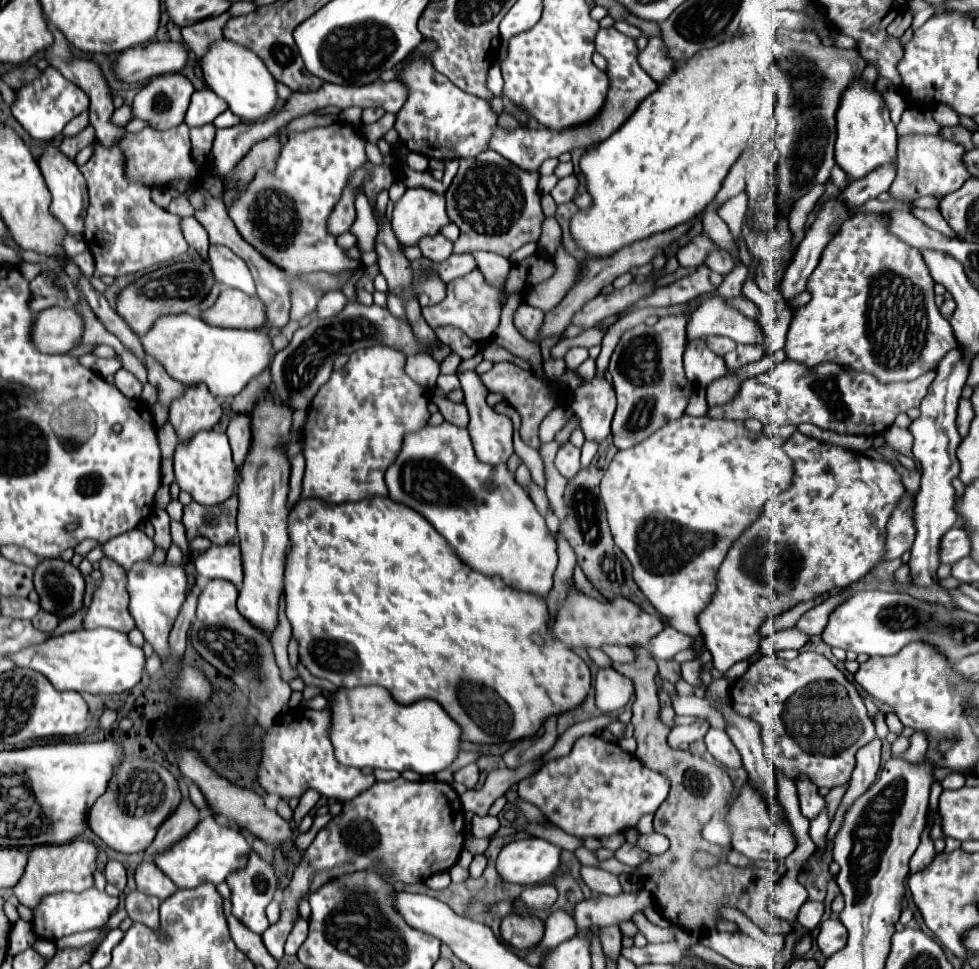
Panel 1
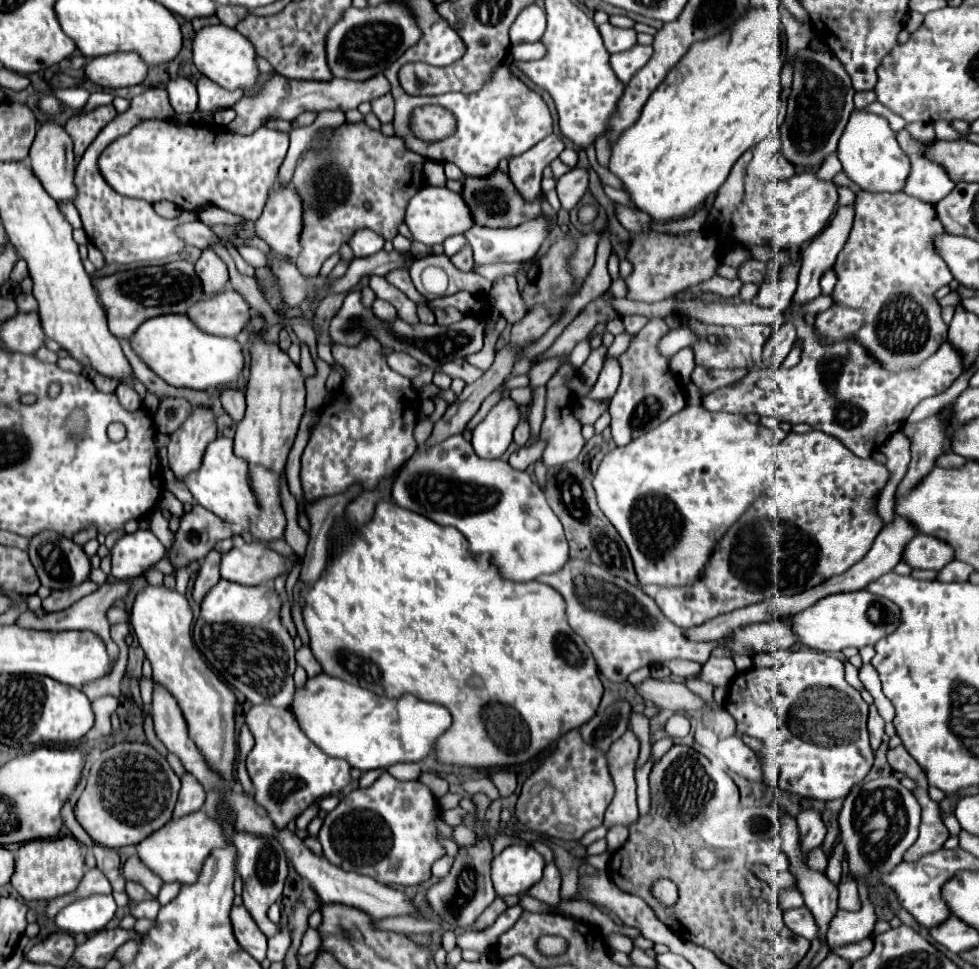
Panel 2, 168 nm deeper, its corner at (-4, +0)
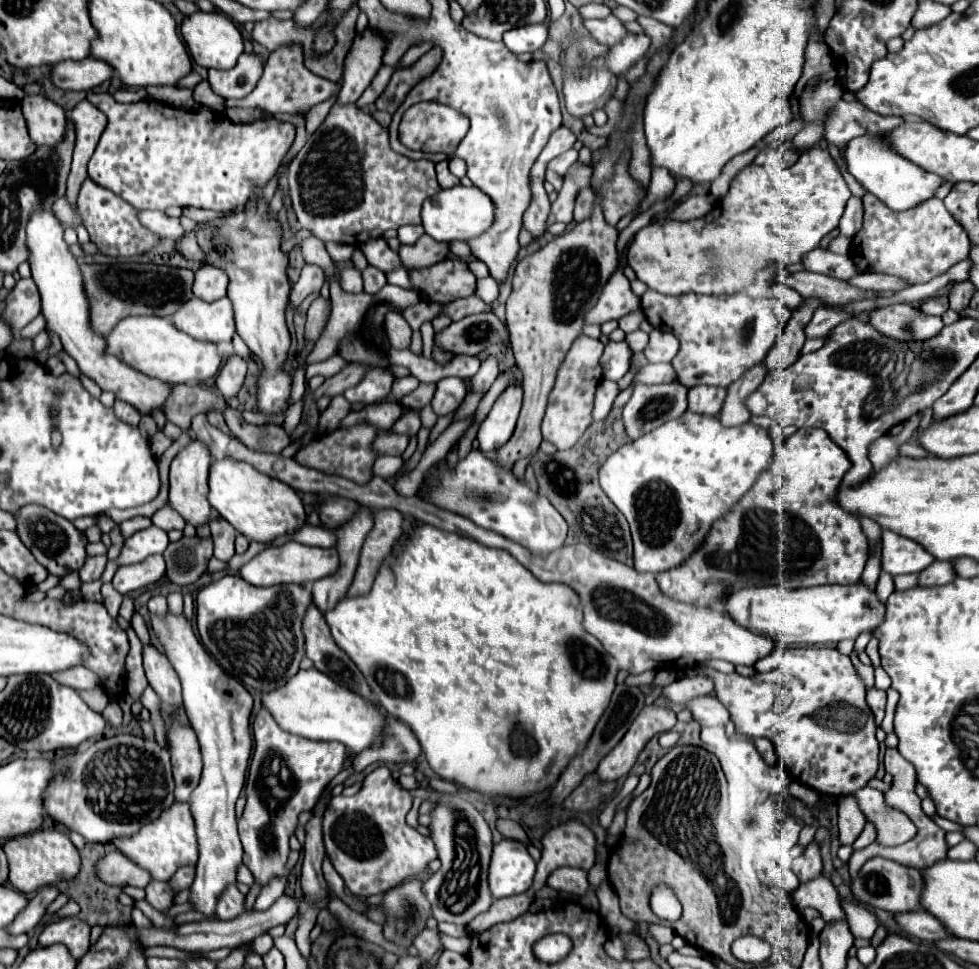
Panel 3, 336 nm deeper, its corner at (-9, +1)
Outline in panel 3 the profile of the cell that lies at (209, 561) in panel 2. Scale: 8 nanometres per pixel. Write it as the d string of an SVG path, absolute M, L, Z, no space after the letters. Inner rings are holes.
M217 518L209 524L211 528L211 536L213 536L213 544L215 544L215 558L229 562L235 554L235 536L237 530L225 520L225 518Z

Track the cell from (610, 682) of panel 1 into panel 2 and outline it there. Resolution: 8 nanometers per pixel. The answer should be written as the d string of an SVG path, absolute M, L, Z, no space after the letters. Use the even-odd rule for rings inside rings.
M646 679L636 685L636 693L644 701L652 701L658 707L666 707L672 711L688 711L688 709L704 709L706 703L688 691L682 683L674 681L658 681L658 679Z

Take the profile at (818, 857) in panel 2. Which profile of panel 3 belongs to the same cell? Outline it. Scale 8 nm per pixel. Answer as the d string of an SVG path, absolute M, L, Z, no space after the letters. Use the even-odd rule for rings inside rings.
M819 876L807 884L801 884L791 898L797 906L813 906L815 910L819 910L821 918L827 924L835 920L845 920L845 912L841 908L839 896L833 884L825 876Z

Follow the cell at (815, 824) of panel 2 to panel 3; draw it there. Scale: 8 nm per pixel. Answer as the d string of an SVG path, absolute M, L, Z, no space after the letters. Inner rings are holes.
M811 842L805 850L803 856L799 856L797 860L793 860L793 868L791 868L797 876L799 882L809 882L813 878L817 878L821 874L821 856L819 856L819 846L815 842Z

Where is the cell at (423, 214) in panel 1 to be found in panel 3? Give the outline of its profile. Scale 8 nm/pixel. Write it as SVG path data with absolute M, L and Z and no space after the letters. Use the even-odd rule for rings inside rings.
M455 186L449 190L441 190L439 194L431 196L429 200L425 200L423 204L423 228L429 236L433 236L439 242L451 242L451 240L473 240L477 236L481 236L483 232L487 232L493 226L495 220L495 204L493 200L489 200L489 196L485 196L485 192L481 192L479 188L471 186Z

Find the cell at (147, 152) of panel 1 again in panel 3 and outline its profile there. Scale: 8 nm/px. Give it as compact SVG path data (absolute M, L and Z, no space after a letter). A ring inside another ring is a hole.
M93 92L87 94L87 100L89 100L91 104L95 104L95 106L107 116L107 120L109 120L109 124L107 124L107 128L105 128L105 132L103 132L103 136L101 136L101 140L99 140L99 144L97 144L97 148L95 148L95 154L91 156L91 160L89 160L89 164L87 164L89 178L91 178L95 184L99 184L99 186L103 186L103 188L107 188L107 190L111 190L111 192L115 192L117 196L121 196L125 202L129 202L129 204L131 204L133 208L137 208L137 210L167 210L167 208L171 208L171 206L179 206L179 208L195 206L195 208L207 208L207 210L215 210L215 212L229 212L229 210L233 210L233 208L237 208L237 206L241 206L241 204L247 202L247 198L249 198L249 194L251 194L251 188L253 188L255 184L257 184L257 186L265 186L265 184L275 176L275 172L277 172L277 168L279 168L283 156L287 154L287 150L291 148L293 138L295 138L295 126L289 124L289 122L279 122L279 120L275 120L275 118L259 118L259 120L255 120L255 122L235 124L235 122L231 122L225 114L219 114L219 112L211 112L211 110L203 110L203 112L191 110L191 112L187 112L187 110L173 108L173 106L169 106L169 104L165 104L165 102L159 102L159 100L133 102L133 104L119 104L117 100L113 100L111 94L93 94Z

